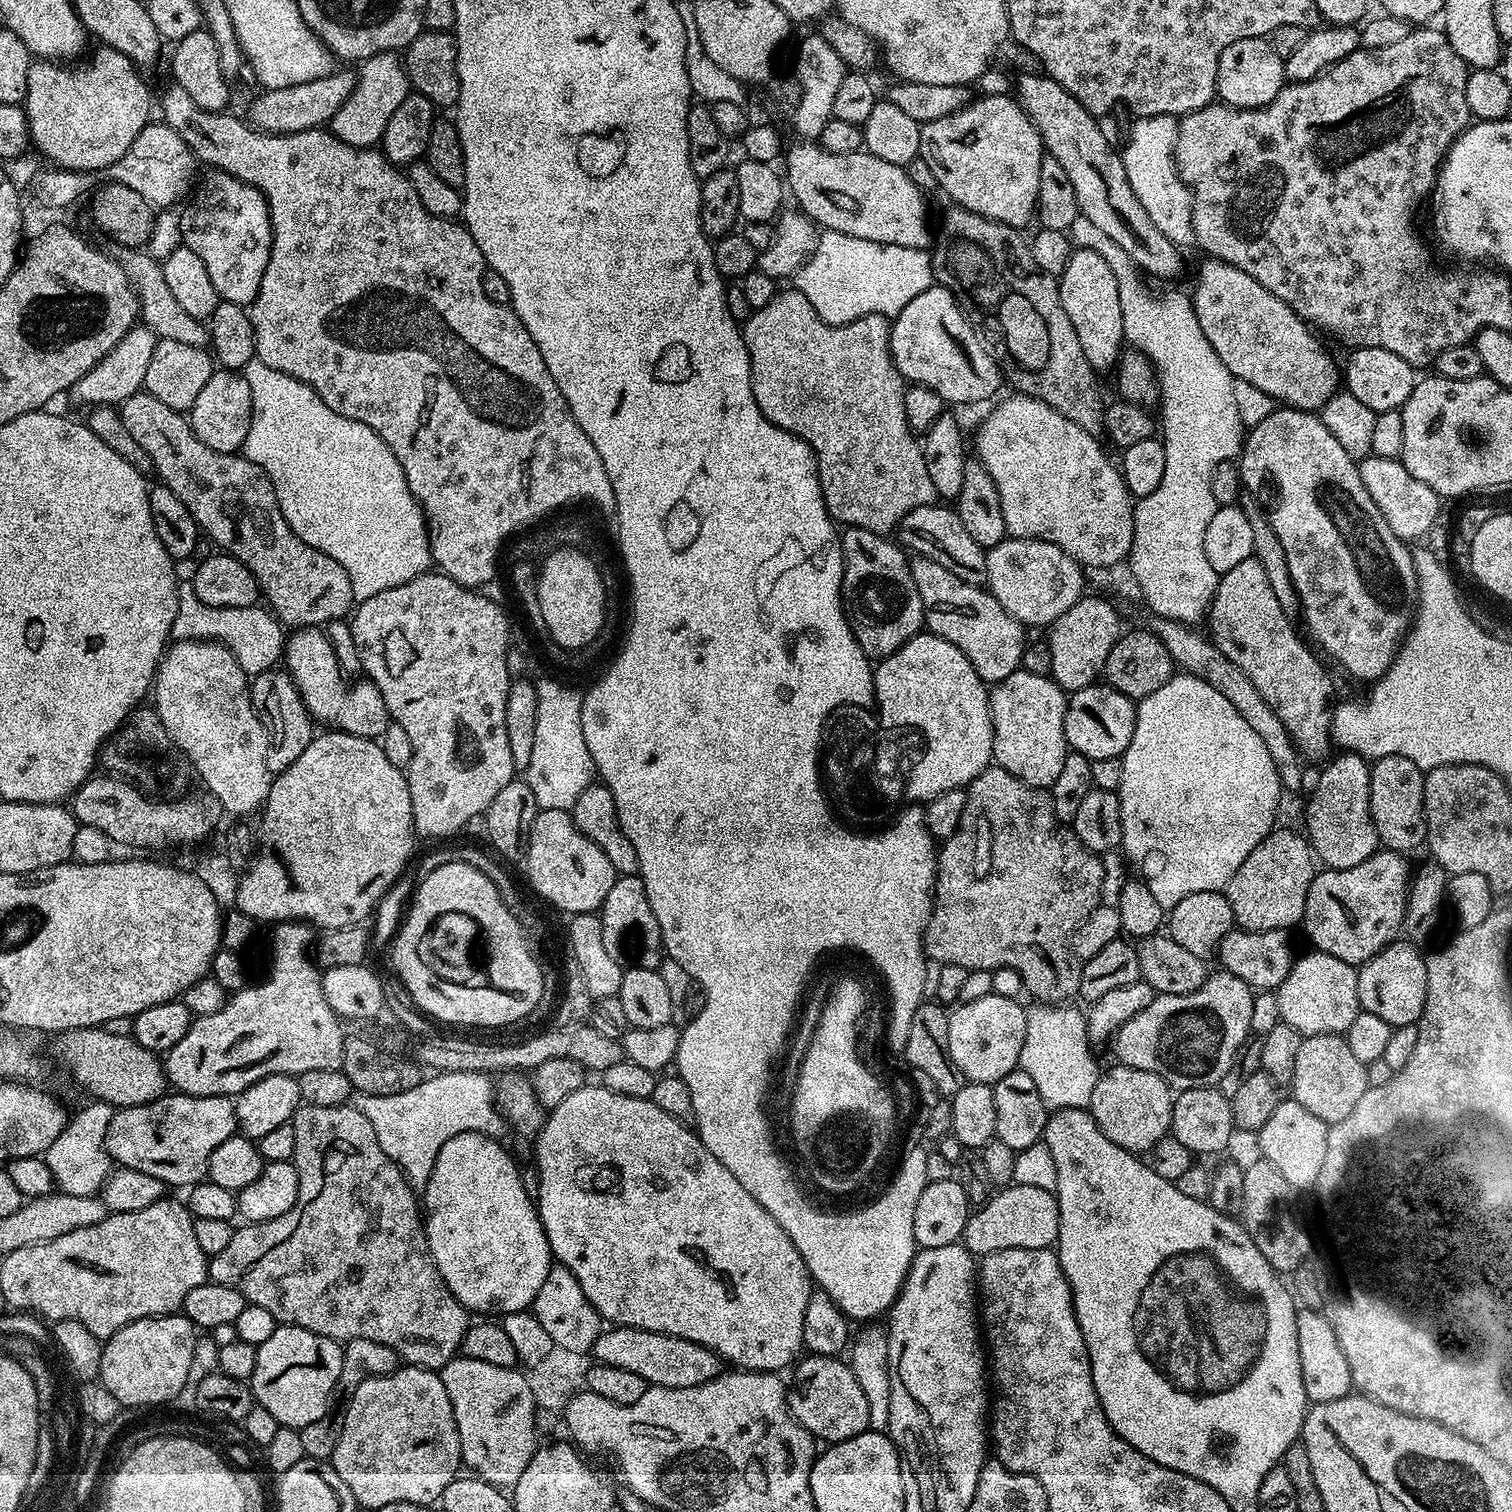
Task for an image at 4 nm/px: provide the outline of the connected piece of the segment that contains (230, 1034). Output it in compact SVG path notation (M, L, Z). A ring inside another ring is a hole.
M298 920L277 923L275 928L268 980L241 987L239 992L231 993L227 997L222 1010L195 1017L190 1030L186 1030L186 1035L182 1037L182 1042L178 1042L178 1046L167 1052L166 1075L169 1085L177 1093L185 1096L232 1098L247 1090L254 1082L274 1074L287 1076L306 1070L342 1069L342 1046L346 1032L345 1029L340 1029L341 1017L337 1016L334 1010L330 1010L330 1002L326 1002L326 994L322 994L321 973L310 955L314 944L313 929Z

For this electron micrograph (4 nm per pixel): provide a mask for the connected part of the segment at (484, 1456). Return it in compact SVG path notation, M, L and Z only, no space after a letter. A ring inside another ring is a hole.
M459 1354L444 1364L439 1374L454 1410L463 1465L488 1484L513 1487L538 1447L538 1405L527 1375L517 1367L495 1366Z

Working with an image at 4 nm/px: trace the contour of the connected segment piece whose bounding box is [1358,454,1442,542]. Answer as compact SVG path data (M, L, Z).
M1365 455L1363 461L1359 461L1360 477L1362 486L1366 486L1366 491L1370 493L1370 498L1374 498L1374 506L1382 510L1382 518L1386 518L1386 526L1394 530L1394 534L1405 542L1413 542L1419 536L1424 536L1436 524L1436 519L1440 516L1440 504L1442 497L1426 482L1418 482L1410 470L1406 470L1403 459L1382 458L1381 456Z

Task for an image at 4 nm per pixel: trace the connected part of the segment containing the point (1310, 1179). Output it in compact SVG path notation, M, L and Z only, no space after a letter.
M1281 1099L1274 1114L1266 1118L1266 1122L1259 1130L1259 1155L1274 1166L1278 1166L1282 1178L1290 1182L1292 1189L1311 1189L1322 1170L1322 1158L1326 1158L1328 1130L1329 1125L1324 1124L1322 1118L1314 1118L1314 1114L1310 1114L1310 1110L1306 1110L1306 1106L1302 1106L1297 1100Z

